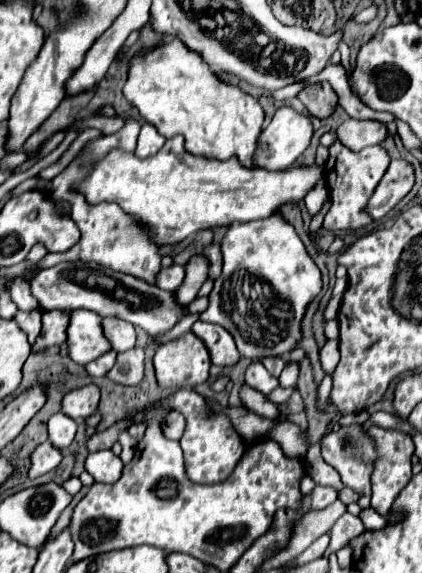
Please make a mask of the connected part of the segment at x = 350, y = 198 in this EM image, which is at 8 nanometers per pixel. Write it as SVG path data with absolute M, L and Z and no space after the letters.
M335 139L335 143L329 147L329 159L323 165L325 183L329 187L329 201L331 201L331 207L325 213L323 229L327 229L327 231L361 229L373 221L373 219L369 219L367 203L369 203L377 183L385 175L389 161L391 159L389 159L387 151L380 145L374 146L374 148L365 148L355 153L355 151L347 149L339 139Z

